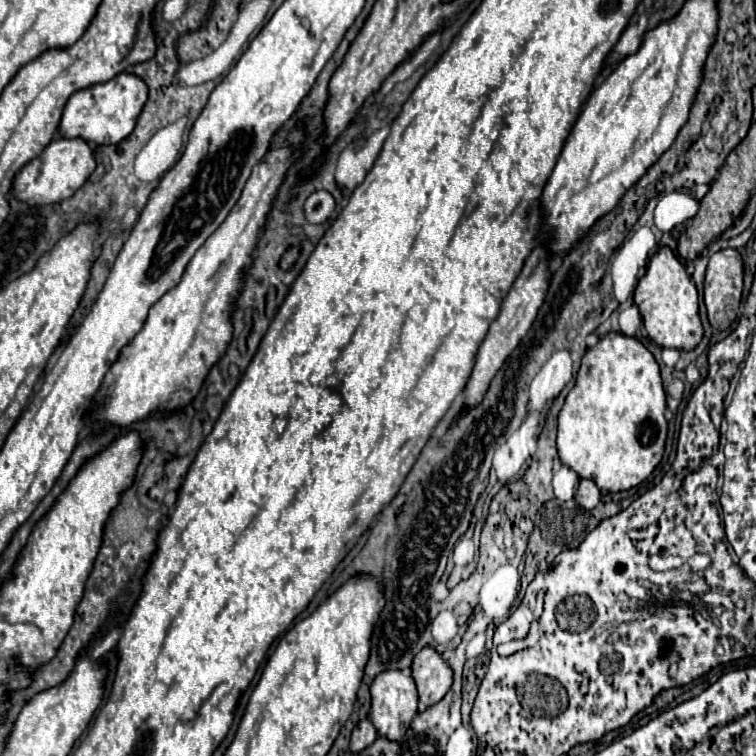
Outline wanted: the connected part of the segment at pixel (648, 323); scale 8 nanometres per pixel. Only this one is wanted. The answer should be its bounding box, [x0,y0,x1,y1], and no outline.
[634,246,702,350]

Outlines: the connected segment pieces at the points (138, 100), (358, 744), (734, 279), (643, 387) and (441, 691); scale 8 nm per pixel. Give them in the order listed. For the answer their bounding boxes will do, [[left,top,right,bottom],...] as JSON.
[[58,74,146,146],[350,718,378,752],[704,248,742,330],[558,334,668,490],[410,648,452,708]]

